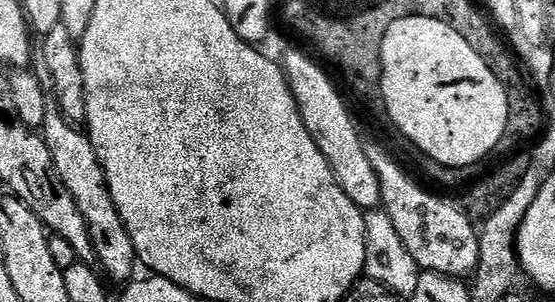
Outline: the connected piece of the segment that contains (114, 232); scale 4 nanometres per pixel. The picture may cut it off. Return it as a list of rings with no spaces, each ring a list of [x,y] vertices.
[[[55,104],[49,105],[42,133],[46,148],[50,148],[50,156],[54,156],[54,168],[58,168],[58,176],[62,176],[62,184],[70,188],[70,196],[74,196],[74,204],[78,204],[78,212],[82,212],[82,217],[90,228],[90,240],[94,244],[99,269],[109,279],[112,277],[119,284],[127,283],[135,275],[132,273],[138,270],[134,240],[130,240],[130,232],[126,232],[126,224],[114,204],[114,196],[110,196],[106,172],[102,172],[94,144],[79,125],[67,122],[60,115]]]

